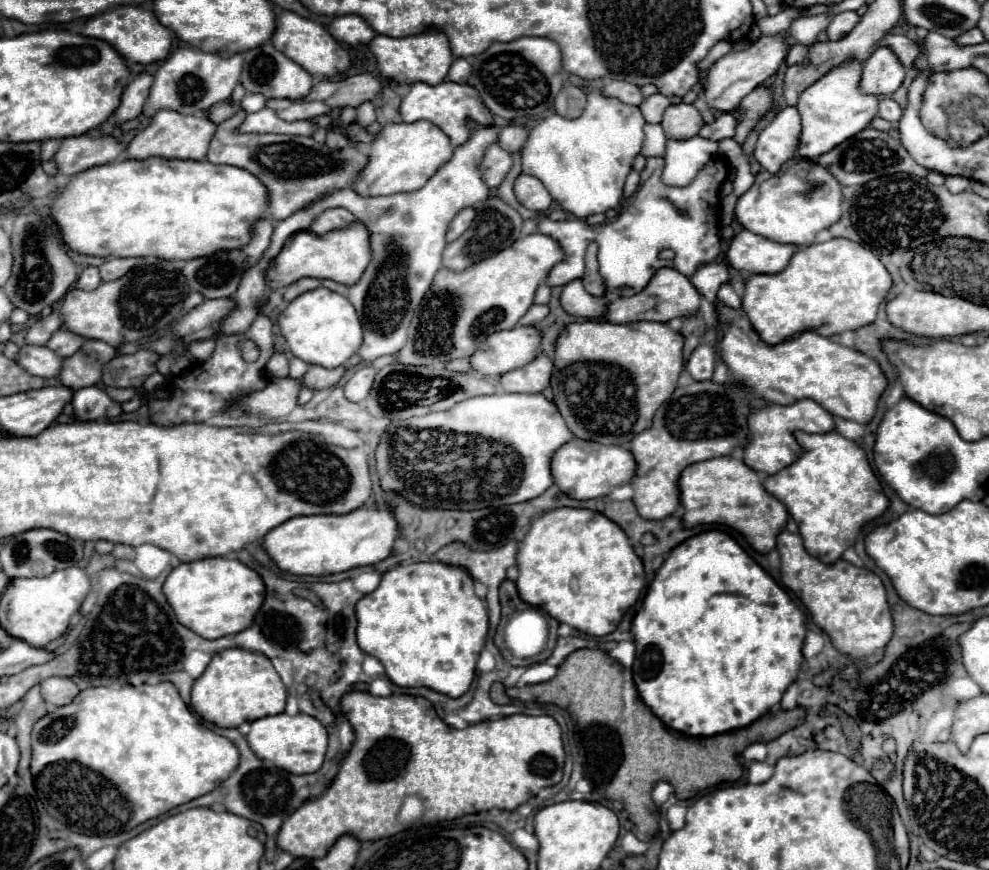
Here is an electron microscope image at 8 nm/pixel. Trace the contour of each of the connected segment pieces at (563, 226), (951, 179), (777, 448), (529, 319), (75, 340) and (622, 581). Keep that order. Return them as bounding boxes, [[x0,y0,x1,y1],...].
[[538,158,728,292],[946,176,970,190],[744,398,834,476],[520,304,550,326],[46,328,84,358],[516,508,646,636]]

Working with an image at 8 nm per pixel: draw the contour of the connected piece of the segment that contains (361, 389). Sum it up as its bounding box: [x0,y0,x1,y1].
[344,366,376,402]

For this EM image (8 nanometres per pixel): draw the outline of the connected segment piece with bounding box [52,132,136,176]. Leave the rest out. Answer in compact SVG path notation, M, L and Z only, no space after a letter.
M128 132L124 142L116 142L114 136L90 138L88 134L64 138L52 160L56 162L58 174L74 176L88 168L102 166L120 158L126 150L126 144L132 140L134 134L136 132Z

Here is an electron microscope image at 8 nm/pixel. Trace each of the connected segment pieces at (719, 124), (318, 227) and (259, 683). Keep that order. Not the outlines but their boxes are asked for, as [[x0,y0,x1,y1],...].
[[700,114,738,142],[310,208,356,234],[192,648,286,728]]

